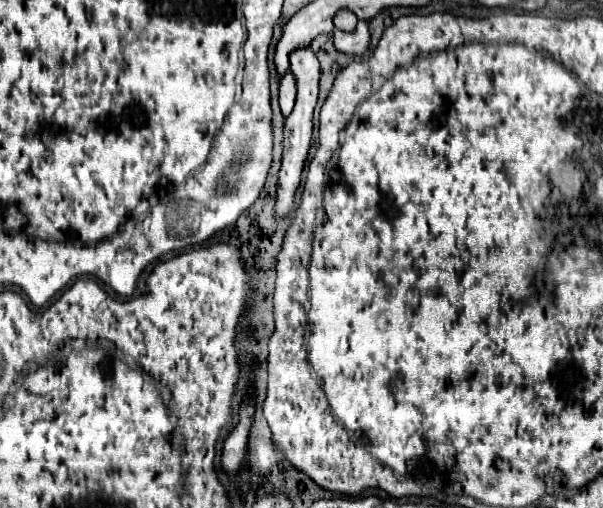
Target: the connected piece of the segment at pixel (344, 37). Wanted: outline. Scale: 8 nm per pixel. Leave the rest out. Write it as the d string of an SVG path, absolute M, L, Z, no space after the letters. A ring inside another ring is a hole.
M358 20L356 30L344 32L334 28L334 44L344 54L364 54L370 46L370 26L366 20Z

